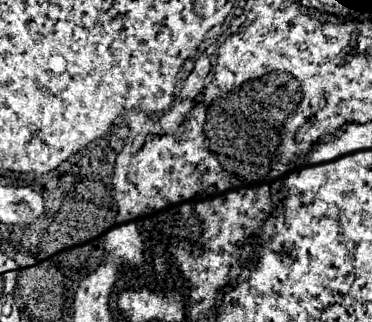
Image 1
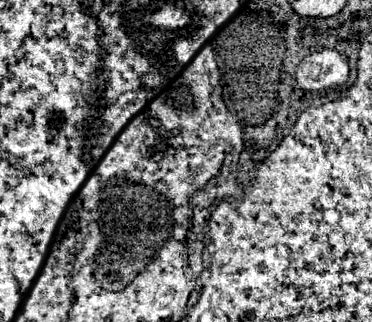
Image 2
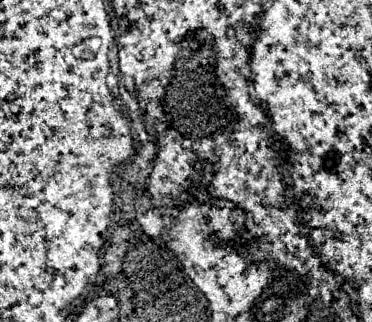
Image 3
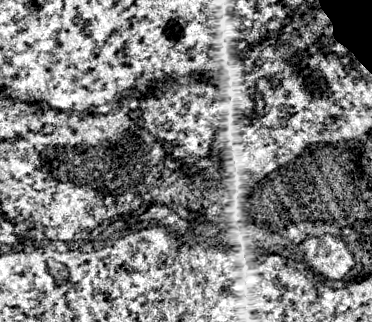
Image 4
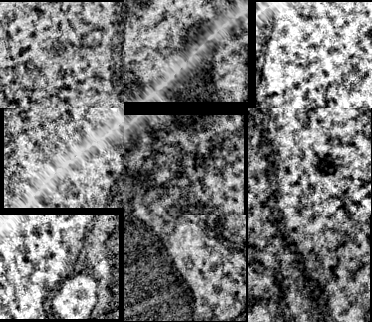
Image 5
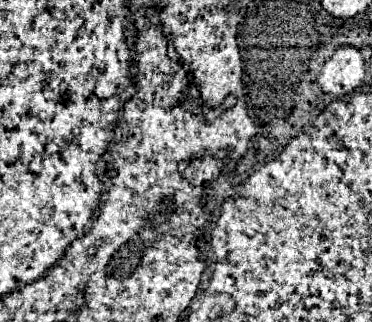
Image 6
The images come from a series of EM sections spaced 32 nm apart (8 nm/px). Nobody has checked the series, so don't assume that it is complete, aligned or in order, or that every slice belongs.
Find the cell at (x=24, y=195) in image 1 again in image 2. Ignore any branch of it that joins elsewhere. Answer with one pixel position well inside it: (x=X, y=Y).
(x=325, y=69)

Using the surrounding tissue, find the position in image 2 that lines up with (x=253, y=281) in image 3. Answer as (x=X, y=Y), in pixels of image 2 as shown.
(x=176, y=47)

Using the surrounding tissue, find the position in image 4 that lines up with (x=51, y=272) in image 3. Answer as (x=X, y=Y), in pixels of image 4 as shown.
(x=278, y=302)

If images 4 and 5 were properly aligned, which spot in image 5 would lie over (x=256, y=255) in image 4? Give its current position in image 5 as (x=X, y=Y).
(x=83, y=228)

